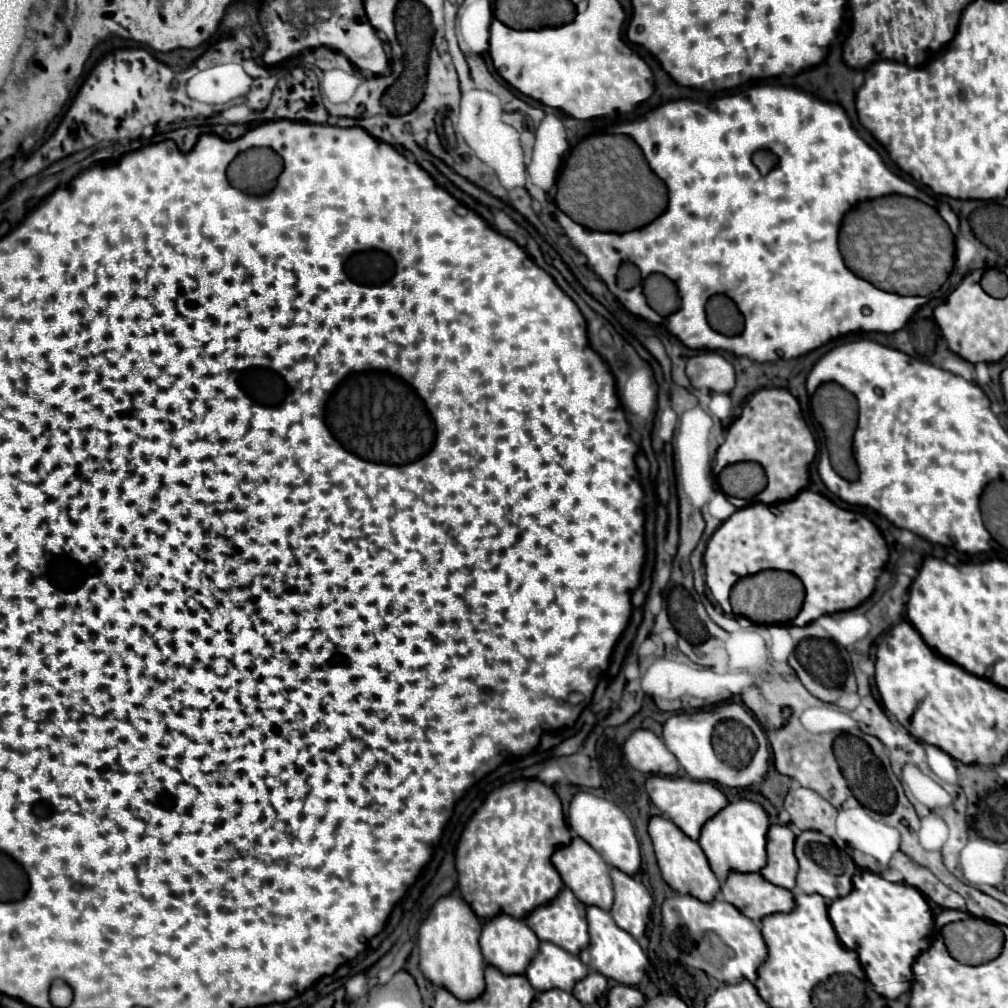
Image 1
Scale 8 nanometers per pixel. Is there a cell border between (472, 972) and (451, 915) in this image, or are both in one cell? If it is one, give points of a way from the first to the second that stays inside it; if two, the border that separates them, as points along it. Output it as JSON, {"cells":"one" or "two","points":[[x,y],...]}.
{"cells":"one","points":[[460,964]]}

